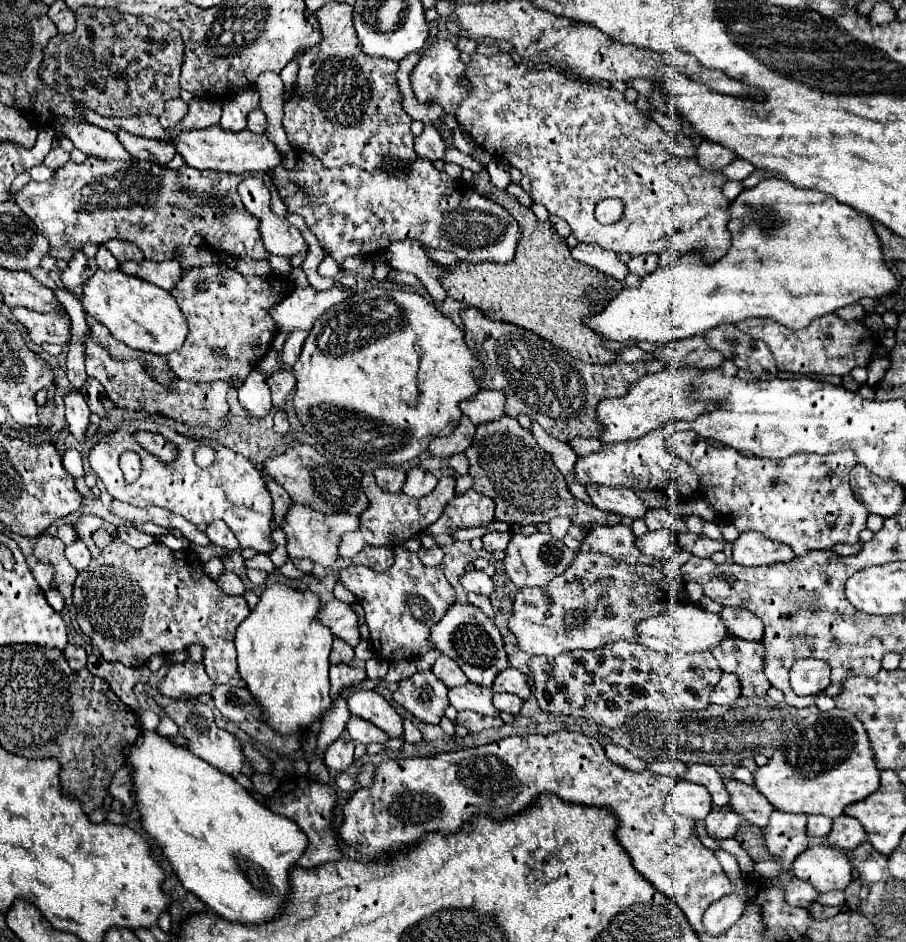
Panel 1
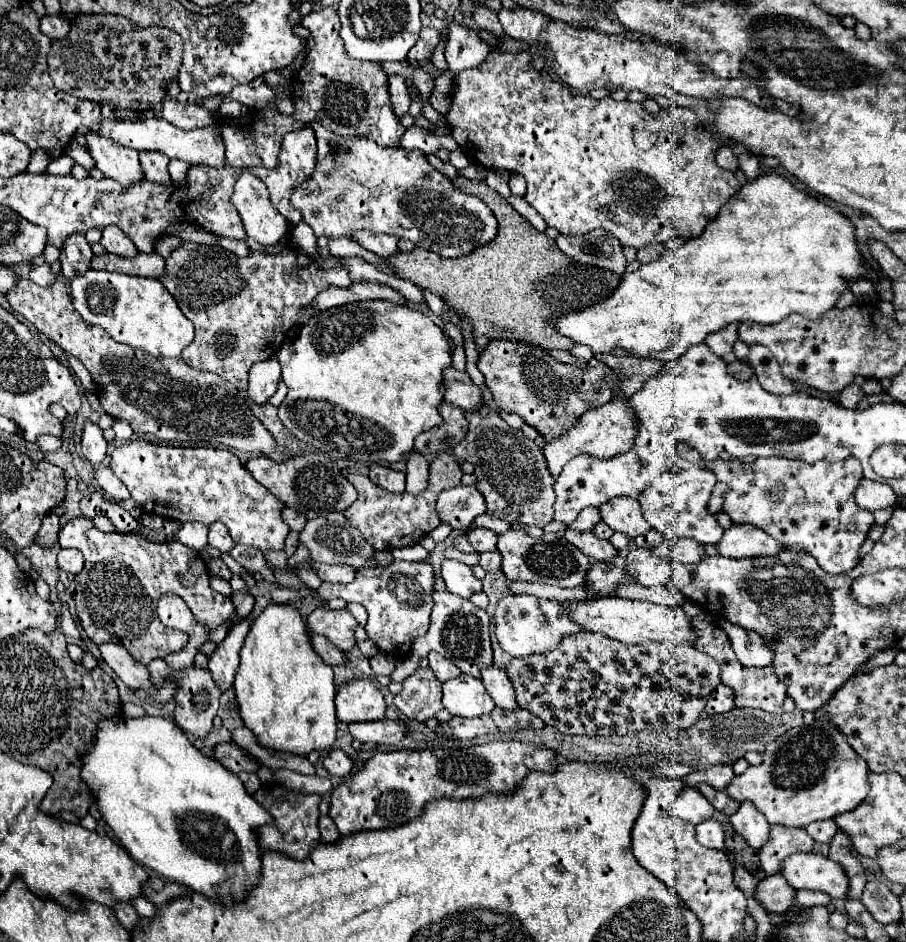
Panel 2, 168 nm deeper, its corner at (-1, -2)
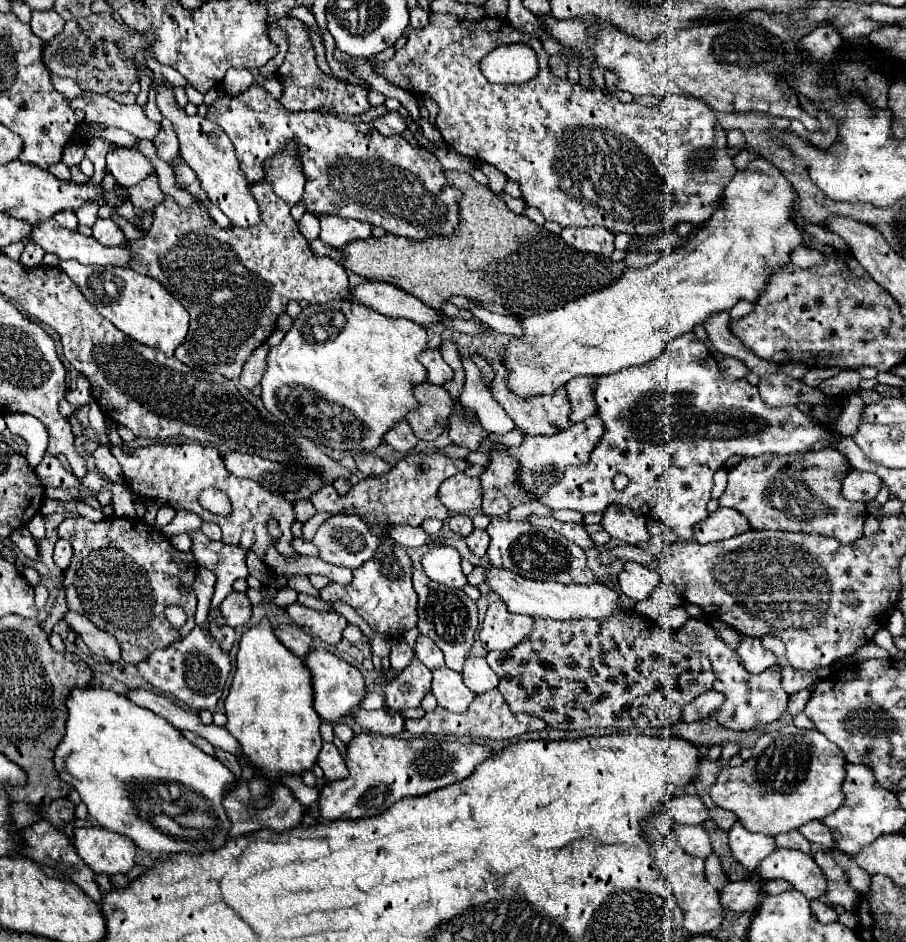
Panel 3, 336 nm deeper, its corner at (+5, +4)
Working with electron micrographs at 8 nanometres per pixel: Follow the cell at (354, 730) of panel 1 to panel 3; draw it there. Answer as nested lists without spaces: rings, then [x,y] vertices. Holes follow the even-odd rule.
[[[387,707],[377,709],[377,711],[357,711],[355,723],[369,733],[377,735],[399,735],[405,731],[405,719],[401,717],[399,711],[391,711]]]

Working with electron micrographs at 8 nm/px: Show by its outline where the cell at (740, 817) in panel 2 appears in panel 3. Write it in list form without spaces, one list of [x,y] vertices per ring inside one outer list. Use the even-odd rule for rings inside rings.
[[[739,821],[729,831],[729,847],[733,859],[747,871],[755,873],[757,865],[775,849],[773,837],[763,837],[761,833],[747,833]]]

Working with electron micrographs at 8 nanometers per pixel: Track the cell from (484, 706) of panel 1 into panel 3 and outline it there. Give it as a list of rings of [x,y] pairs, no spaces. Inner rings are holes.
[[[437,667],[431,673],[433,673],[431,691],[437,699],[437,705],[443,709],[459,711],[459,713],[463,709],[467,709],[467,705],[471,703],[471,697],[475,697],[475,693],[471,693],[465,687],[461,673],[457,673],[449,667]]]

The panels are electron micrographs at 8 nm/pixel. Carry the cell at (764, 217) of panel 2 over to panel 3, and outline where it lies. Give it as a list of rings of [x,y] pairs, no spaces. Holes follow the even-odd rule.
[[[757,157],[753,159],[743,171],[737,171],[735,177],[731,179],[731,183],[727,185],[725,189],[725,199],[723,199],[723,205],[719,207],[719,211],[713,213],[713,217],[703,225],[703,227],[697,227],[693,231],[693,239],[681,247],[681,249],[675,249],[673,253],[661,257],[657,263],[649,265],[649,267],[643,267],[643,269],[625,269],[623,277],[611,285],[611,287],[605,287],[601,291],[595,291],[595,293],[589,293],[585,297],[579,297],[575,301],[569,301],[567,305],[559,307],[559,309],[553,309],[553,311],[547,311],[543,315],[533,315],[533,317],[525,317],[525,319],[519,319],[521,327],[523,327],[523,335],[521,337],[515,337],[511,341],[505,343],[505,353],[501,355],[501,361],[503,361],[503,367],[507,369],[507,387],[521,399],[525,397],[535,397],[535,395],[549,395],[553,391],[557,391],[559,387],[565,387],[573,377],[583,377],[583,375],[603,375],[603,373],[611,373],[611,371],[619,371],[619,369],[625,369],[625,367],[633,367],[633,365],[643,365],[651,359],[655,359],[661,351],[663,351],[663,345],[667,345],[667,341],[683,335],[683,333],[689,333],[693,331],[693,325],[697,323],[703,323],[711,313],[719,313],[719,311],[729,311],[739,299],[747,299],[747,301],[757,301],[759,293],[763,293],[763,289],[767,289],[767,281],[771,277],[771,273],[775,273],[777,267],[783,267],[789,263],[789,255],[795,247],[799,245],[805,245],[803,243],[803,229],[795,227],[795,223],[789,219],[789,205],[795,205],[795,193],[789,185],[789,181],[783,177],[783,173],[779,173],[779,169],[769,163],[767,159],[763,157]]]

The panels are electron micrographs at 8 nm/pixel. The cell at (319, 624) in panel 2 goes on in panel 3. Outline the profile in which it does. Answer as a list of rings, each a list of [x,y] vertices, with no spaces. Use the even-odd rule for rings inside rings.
[[[293,603],[287,607],[289,617],[295,625],[307,627],[313,635],[317,635],[321,641],[329,645],[337,645],[341,641],[341,633],[347,627],[347,619],[339,613],[323,613],[309,607],[303,607],[301,603]]]

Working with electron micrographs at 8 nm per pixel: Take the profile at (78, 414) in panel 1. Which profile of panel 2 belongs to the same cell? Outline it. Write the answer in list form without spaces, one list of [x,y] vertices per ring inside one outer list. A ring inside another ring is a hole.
[[[89,419],[83,423],[81,453],[89,463],[99,463],[107,455],[107,441],[103,439],[103,431]]]

